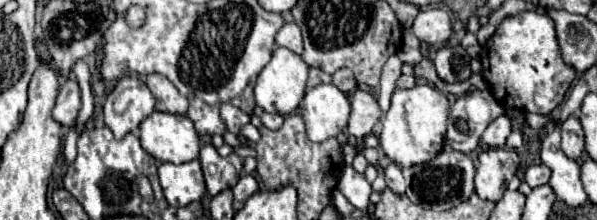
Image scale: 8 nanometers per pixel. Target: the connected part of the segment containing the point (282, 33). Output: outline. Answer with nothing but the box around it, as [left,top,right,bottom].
[276,23,302,53]

